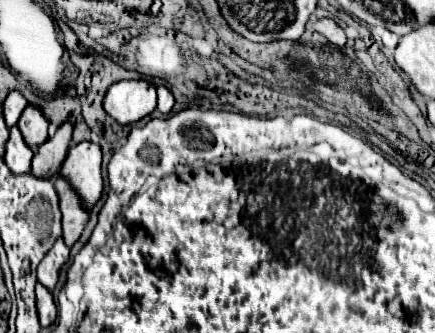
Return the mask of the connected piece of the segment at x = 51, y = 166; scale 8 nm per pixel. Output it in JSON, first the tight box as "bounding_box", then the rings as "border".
{"bounding_box":[31,122,73,178],"border":[[[67,122],[57,128],[57,132],[51,140],[47,140],[45,144],[39,146],[37,154],[33,156],[33,166],[31,166],[31,174],[35,178],[51,178],[59,172],[59,168],[67,156],[67,150],[69,150],[71,130],[73,130],[73,126]]]}

